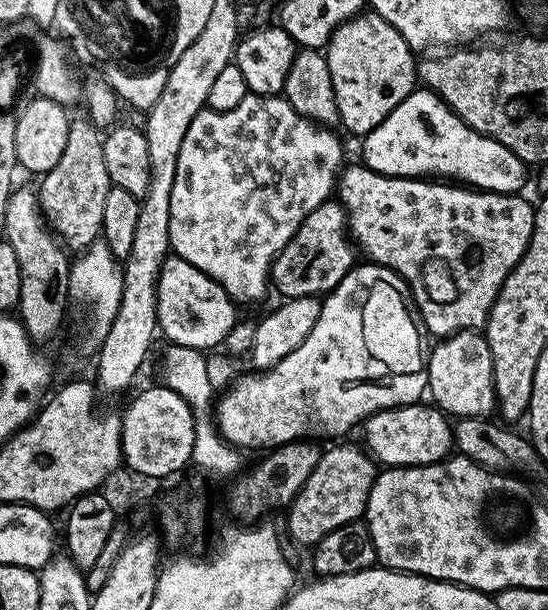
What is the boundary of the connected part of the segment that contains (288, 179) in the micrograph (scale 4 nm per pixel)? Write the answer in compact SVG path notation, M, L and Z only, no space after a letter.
M247 92L244 100L236 104L236 108L227 110L203 108L196 116L196 120L188 124L184 144L180 144L180 156L176 160L176 181L172 183L172 216L168 224L171 251L177 257L188 260L188 264L200 268L200 272L207 274L213 282L220 284L220 288L224 288L224 292L228 292L228 296L233 298L235 303L260 301L270 286L270 266L274 263L274 257L282 251L284 244L288 244L288 240L292 240L308 212L312 212L312 208L327 201L335 193L338 175L344 169L344 161L342 162L342 142L334 133L333 129L320 126L311 118L300 116L300 112L296 112L296 108L292 108L292 104L288 104L285 97L273 94Z

